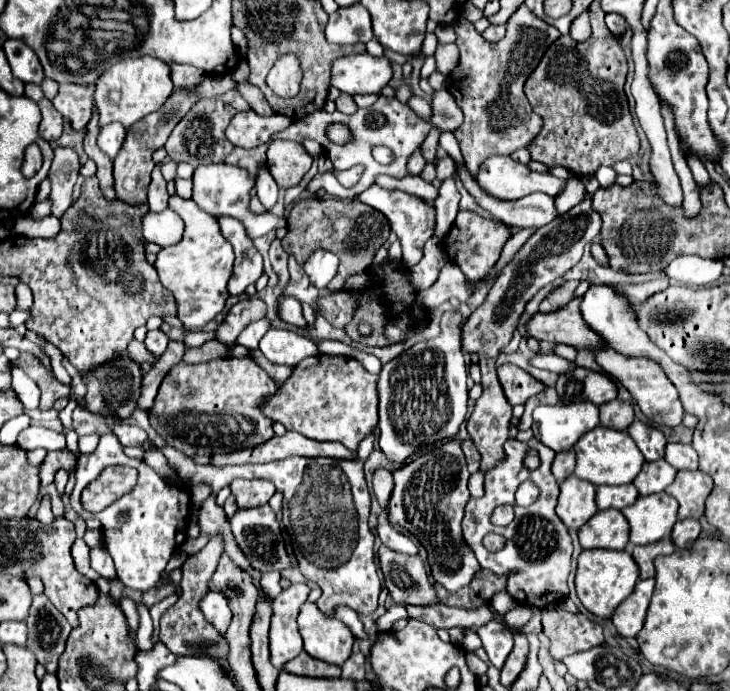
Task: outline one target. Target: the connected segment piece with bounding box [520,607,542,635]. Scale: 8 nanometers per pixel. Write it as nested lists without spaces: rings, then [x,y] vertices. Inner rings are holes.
[[[532,607],[532,610],[534,612],[533,617],[526,625],[520,628],[521,633],[525,635],[528,633],[534,633],[538,635],[539,633],[542,632],[541,611],[534,607]]]

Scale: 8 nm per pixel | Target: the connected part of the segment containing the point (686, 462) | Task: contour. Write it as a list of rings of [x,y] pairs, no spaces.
[[[667,444],[665,460],[675,470],[697,470],[697,452],[691,444]]]

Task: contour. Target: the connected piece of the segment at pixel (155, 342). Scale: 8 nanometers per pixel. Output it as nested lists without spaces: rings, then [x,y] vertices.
[[[151,330],[151,332],[147,332],[145,346],[147,346],[149,352],[153,352],[155,356],[161,356],[161,354],[165,352],[167,342],[169,342],[169,336],[167,336],[163,330]]]

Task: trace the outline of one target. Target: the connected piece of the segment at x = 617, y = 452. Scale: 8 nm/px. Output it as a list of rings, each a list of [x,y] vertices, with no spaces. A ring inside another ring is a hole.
[[[597,426],[595,430],[583,434],[583,438],[579,438],[579,442],[575,444],[575,452],[577,452],[577,468],[575,468],[575,476],[587,482],[593,482],[595,486],[599,484],[629,484],[635,480],[635,476],[639,474],[645,458],[639,452],[639,448],[635,446],[635,442],[631,440],[631,436],[627,432],[617,432],[611,428],[603,428]]]

